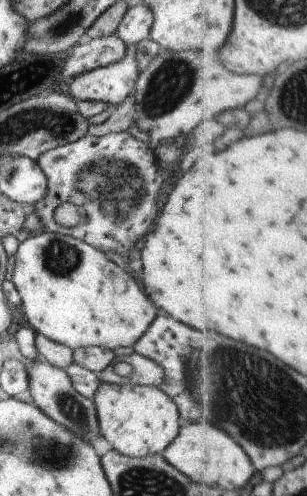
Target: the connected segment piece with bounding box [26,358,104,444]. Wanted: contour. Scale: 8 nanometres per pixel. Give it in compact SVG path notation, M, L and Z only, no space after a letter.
M41 358L40 360L32 360L32 362L27 360L26 374L28 374L30 394L34 402L36 402L36 406L44 414L47 414L48 418L51 418L56 424L64 426L72 434L78 434L88 444L91 444L97 438L104 438L100 434L100 426L93 398L86 398L86 396L78 394L65 370L56 368Z

